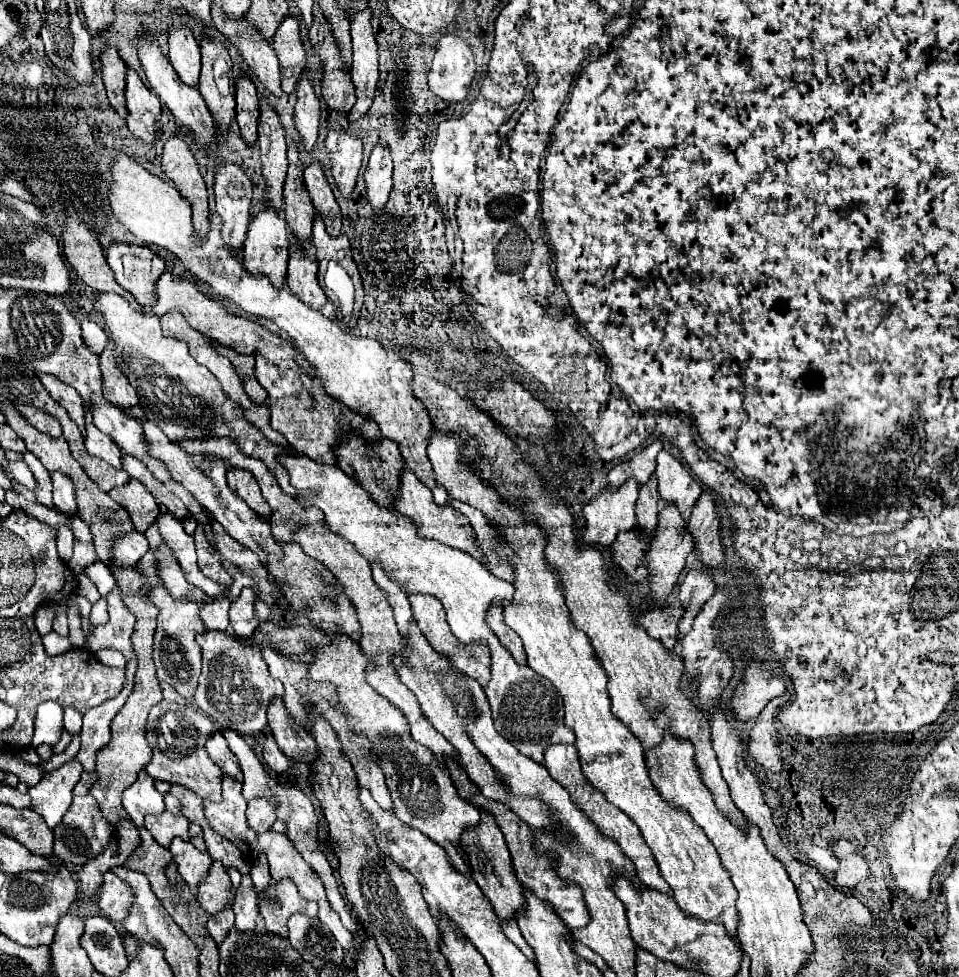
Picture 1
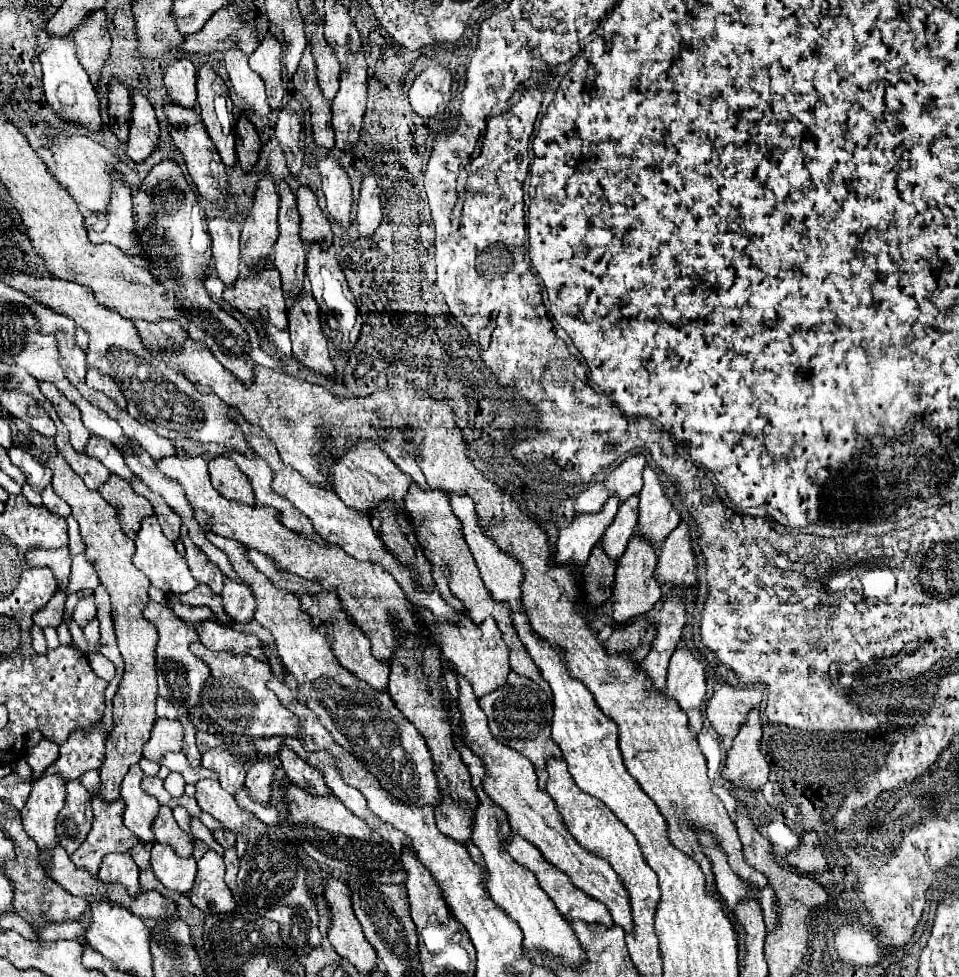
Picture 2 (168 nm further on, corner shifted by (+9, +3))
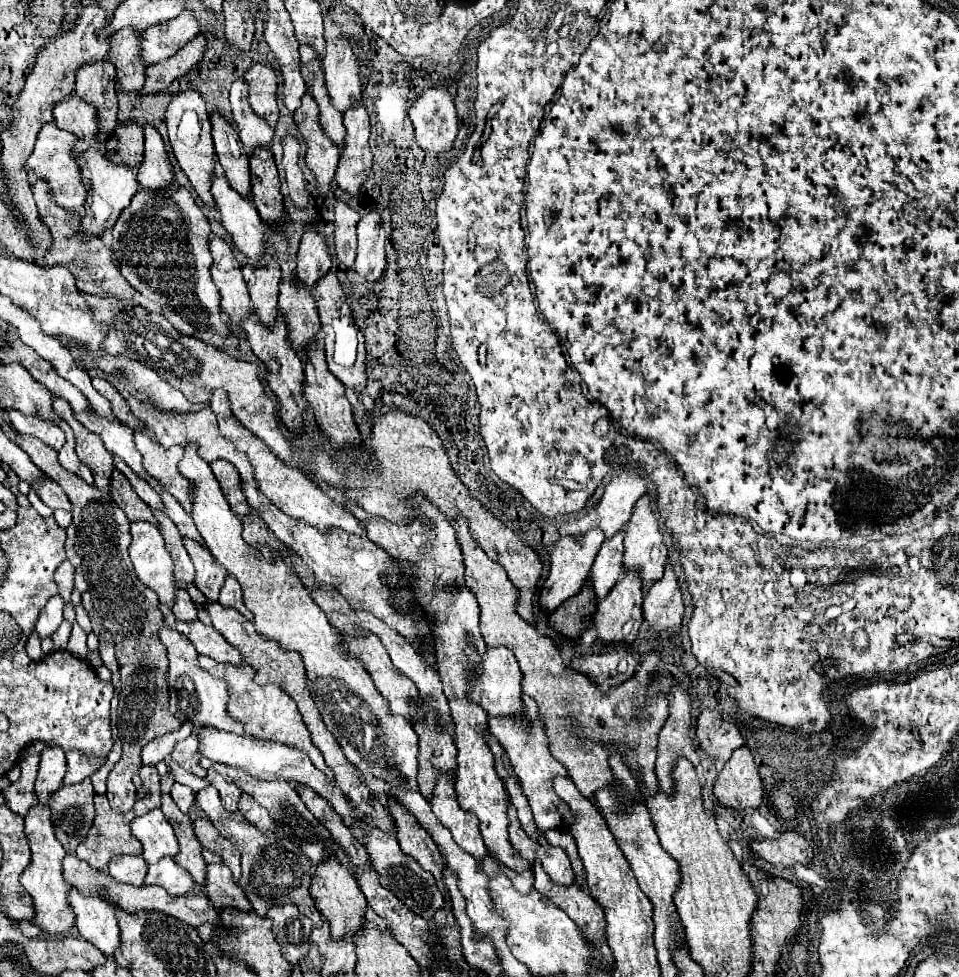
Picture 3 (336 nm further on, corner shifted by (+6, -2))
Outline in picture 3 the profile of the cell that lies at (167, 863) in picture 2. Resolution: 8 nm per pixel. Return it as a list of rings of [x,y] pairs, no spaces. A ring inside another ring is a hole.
[[[163,857],[161,861],[149,865],[145,885],[159,885],[169,895],[187,895],[195,887],[193,877],[185,873],[185,869],[181,869],[171,857]]]

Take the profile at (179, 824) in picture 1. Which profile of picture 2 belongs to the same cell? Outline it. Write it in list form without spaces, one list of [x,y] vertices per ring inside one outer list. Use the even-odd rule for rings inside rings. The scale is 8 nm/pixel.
[[[160,806],[160,814],[154,820],[152,830],[154,830],[156,842],[168,844],[182,858],[190,858],[192,856],[194,838],[176,824],[176,820],[172,816],[172,810],[168,806]]]

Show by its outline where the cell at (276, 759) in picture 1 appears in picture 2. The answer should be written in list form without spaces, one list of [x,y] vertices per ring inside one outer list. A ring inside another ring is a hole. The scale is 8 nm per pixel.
[[[260,760],[258,764],[252,764],[246,772],[244,788],[254,796],[254,800],[262,800],[262,804],[270,802],[270,782],[272,782],[274,768],[268,760]]]

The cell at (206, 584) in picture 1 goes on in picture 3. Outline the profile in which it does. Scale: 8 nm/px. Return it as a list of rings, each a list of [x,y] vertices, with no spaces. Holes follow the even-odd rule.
[[[133,521],[131,523],[131,547],[129,547],[129,557],[131,557],[131,563],[135,567],[135,573],[137,577],[149,587],[153,589],[157,595],[159,595],[159,601],[161,603],[167,603],[167,605],[173,605],[175,601],[175,595],[177,591],[183,587],[175,575],[173,575],[173,557],[169,555],[169,551],[165,549],[165,541],[163,541],[163,535],[159,531],[159,527],[151,525],[151,523],[143,523],[143,521]]]

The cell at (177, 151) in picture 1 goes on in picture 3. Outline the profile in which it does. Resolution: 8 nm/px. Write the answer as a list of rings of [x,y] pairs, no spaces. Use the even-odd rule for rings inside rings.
[[[187,189],[137,191],[111,233],[113,259],[123,277],[141,295],[157,303],[181,335],[197,337],[217,349],[239,343],[237,333],[221,319],[221,295],[211,279],[213,257],[209,251],[209,221]]]

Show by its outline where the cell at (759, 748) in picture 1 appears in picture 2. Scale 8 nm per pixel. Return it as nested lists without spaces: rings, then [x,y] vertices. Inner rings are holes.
[[[758,708],[752,710],[748,722],[740,728],[722,770],[722,778],[744,790],[758,790],[768,780],[770,766],[760,754],[762,726]]]

